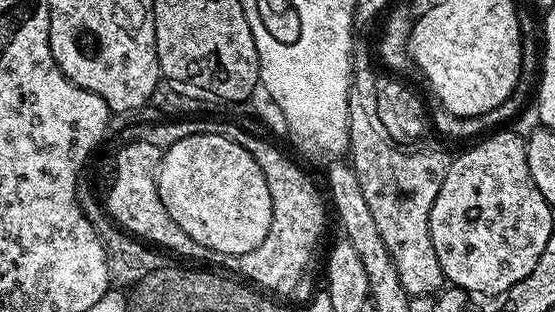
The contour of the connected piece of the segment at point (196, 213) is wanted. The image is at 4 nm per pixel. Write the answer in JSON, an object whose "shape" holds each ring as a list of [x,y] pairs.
{"shape":[[[193,135],[165,148],[158,164],[158,193],[164,209],[168,209],[168,217],[180,225],[185,235],[216,253],[243,255],[268,237],[272,225],[272,193],[268,193],[268,181],[264,181],[264,173],[252,153],[236,145],[236,141],[228,141],[228,137]]]}

